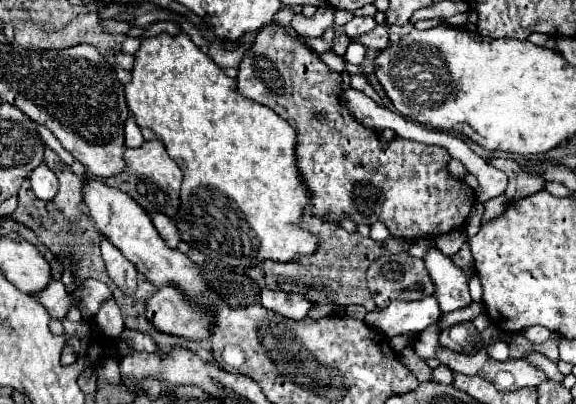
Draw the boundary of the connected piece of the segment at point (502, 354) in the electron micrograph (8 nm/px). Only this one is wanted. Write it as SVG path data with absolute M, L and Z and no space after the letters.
M497 342L497 348L487 348L487 356L493 360L507 360L509 358L507 342Z

